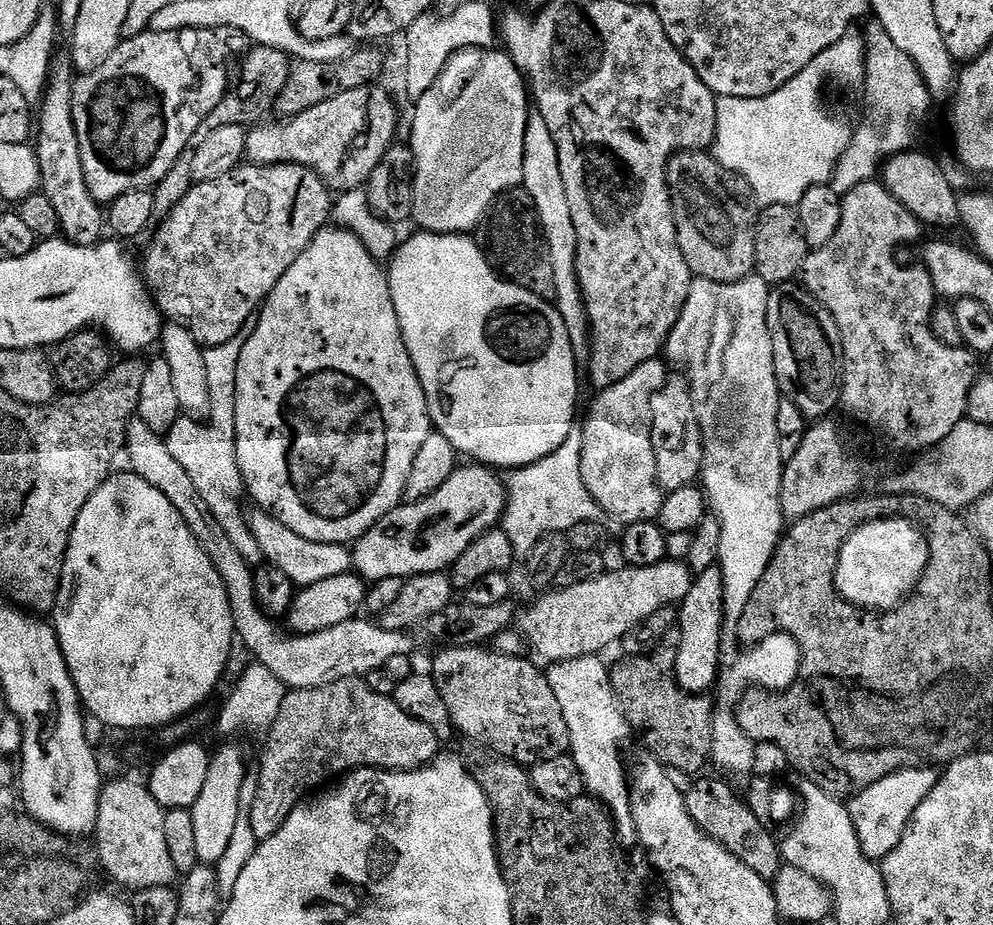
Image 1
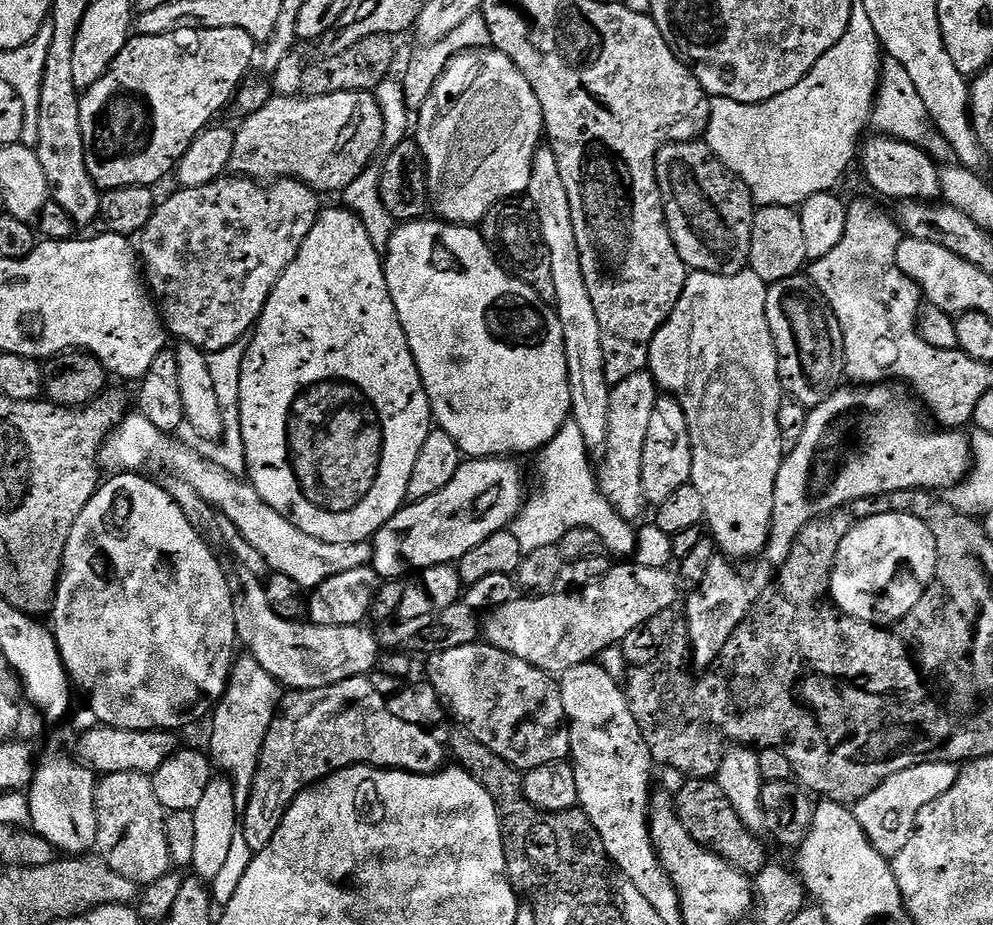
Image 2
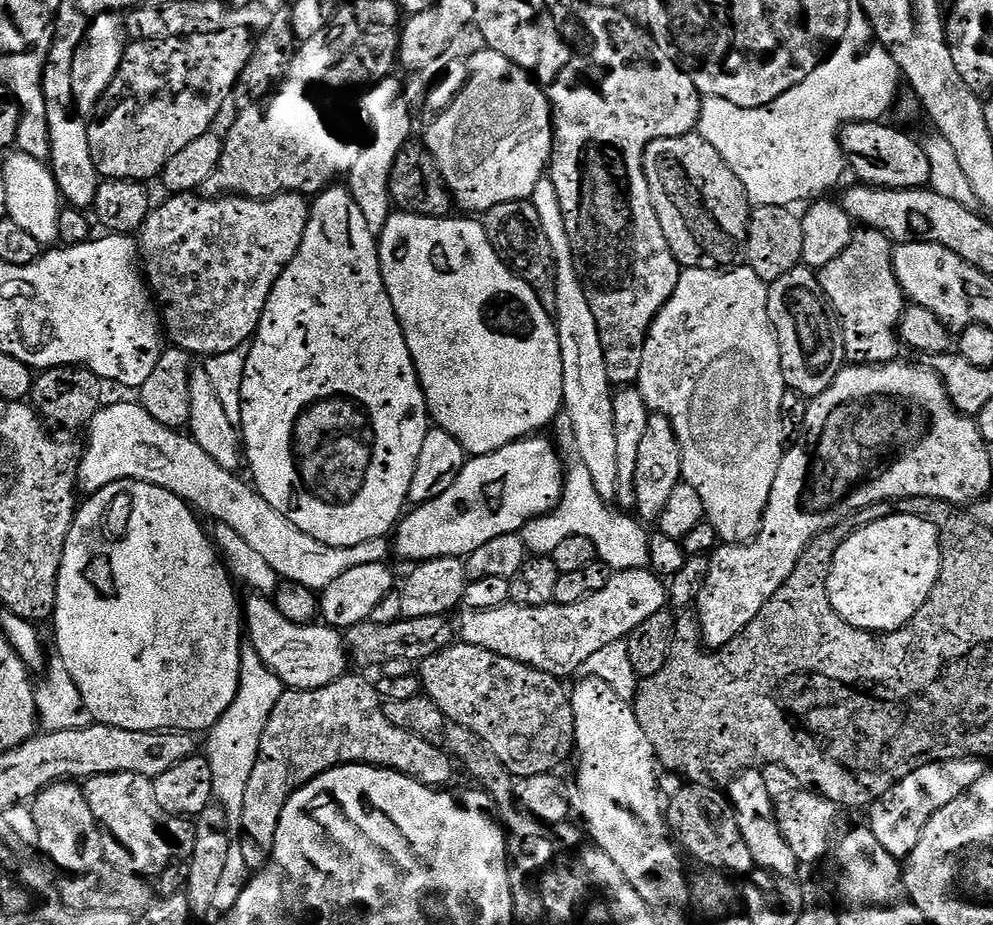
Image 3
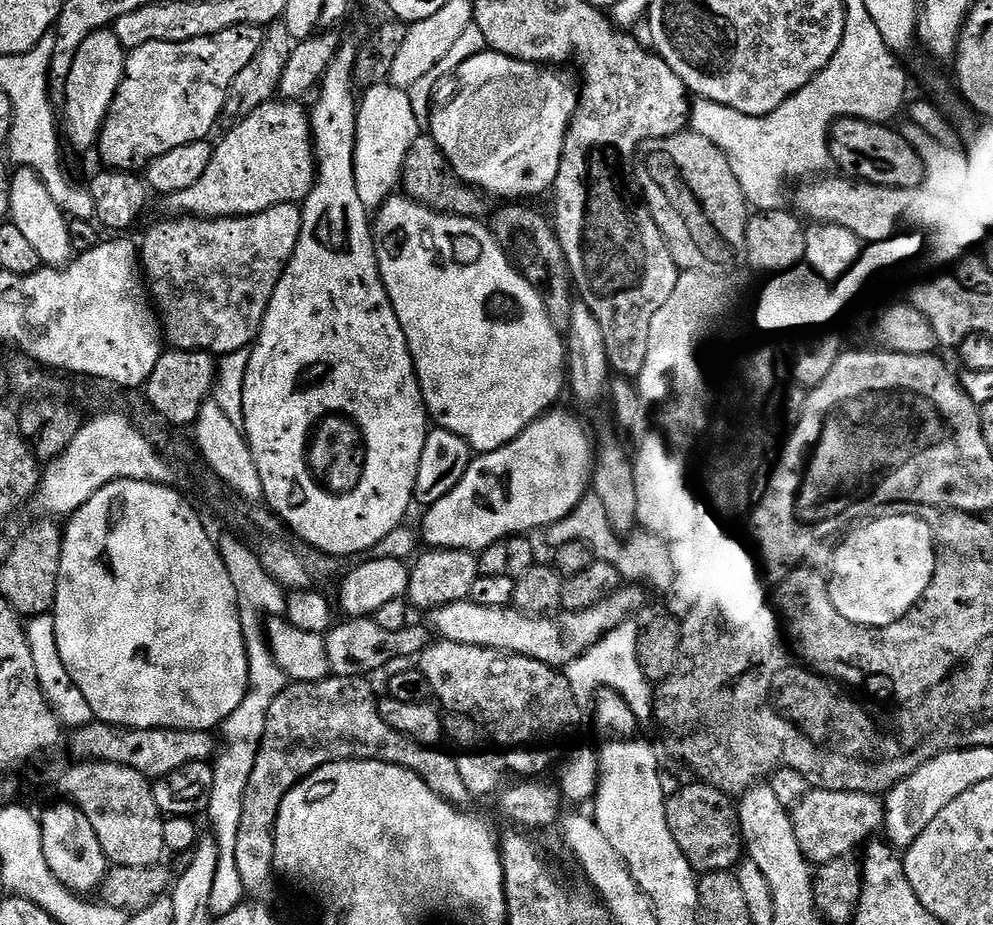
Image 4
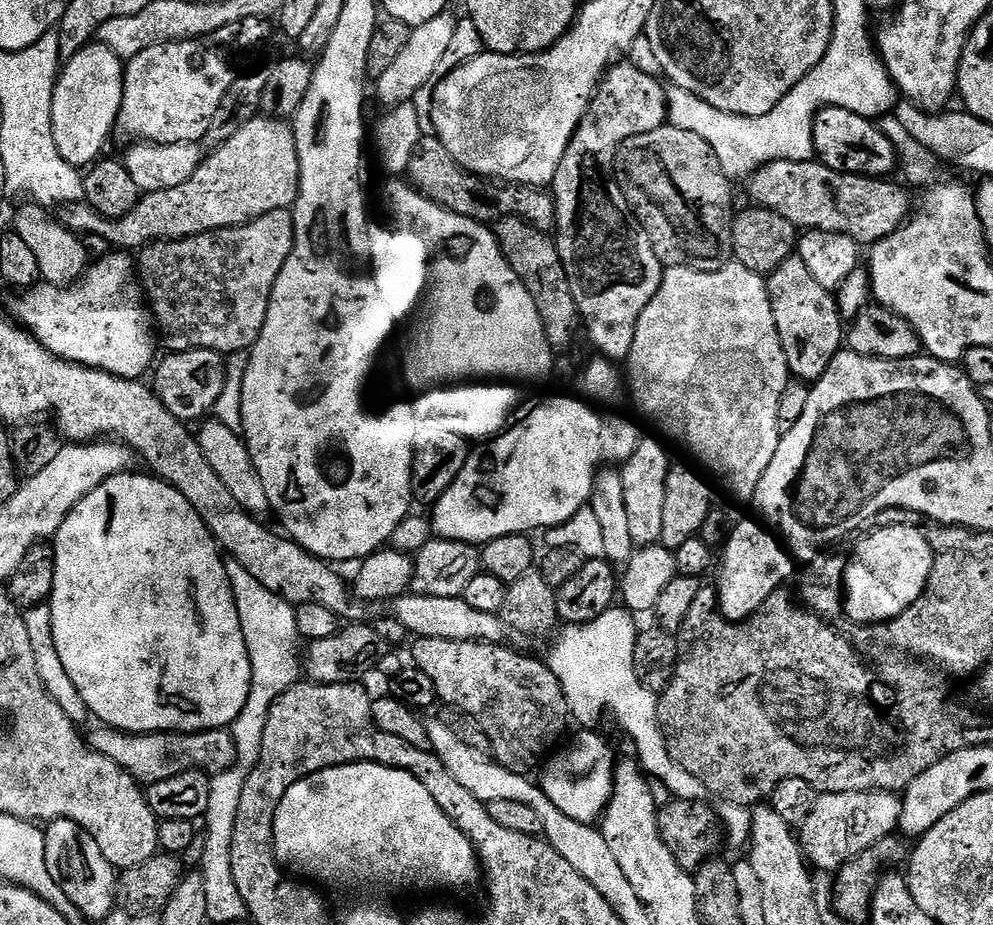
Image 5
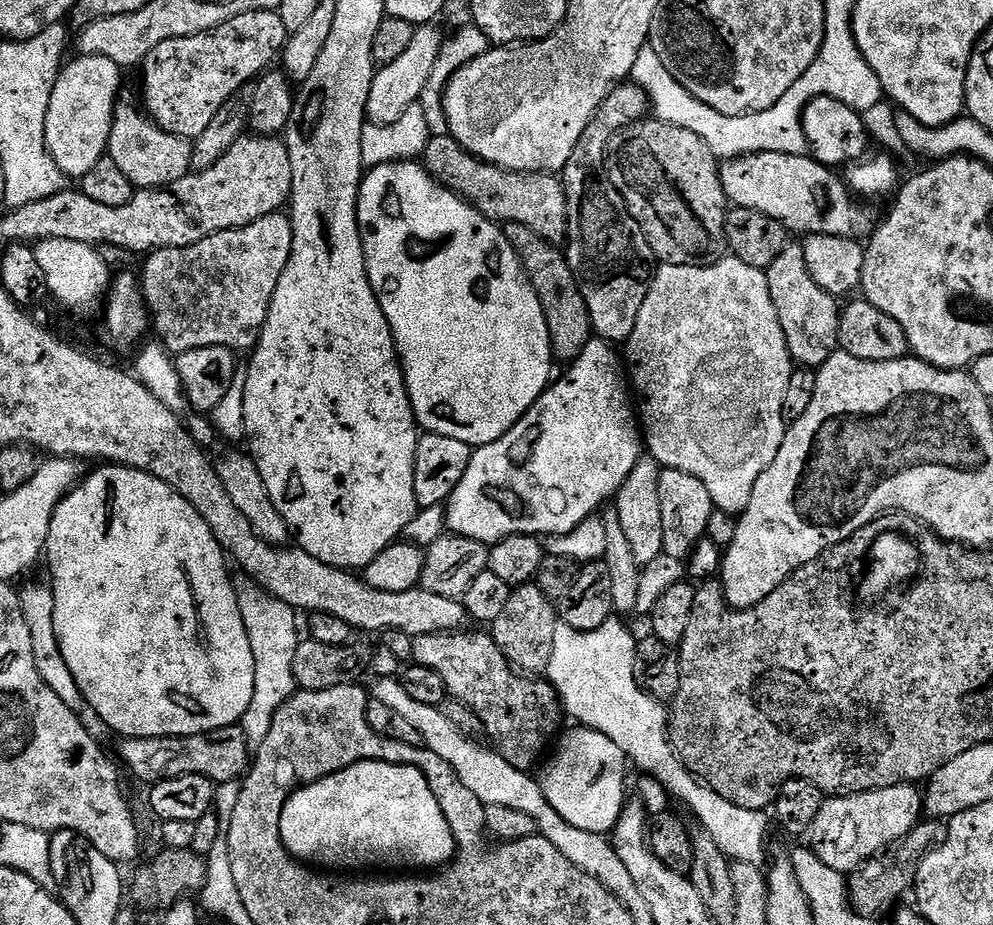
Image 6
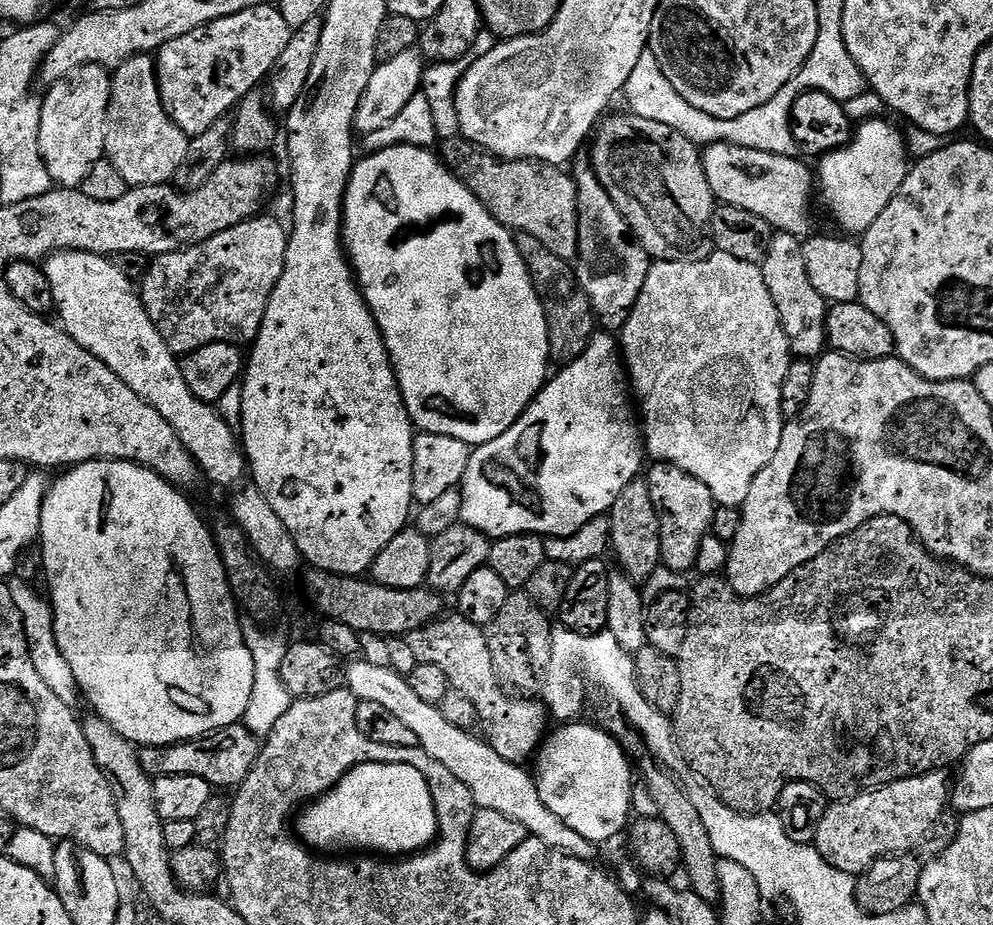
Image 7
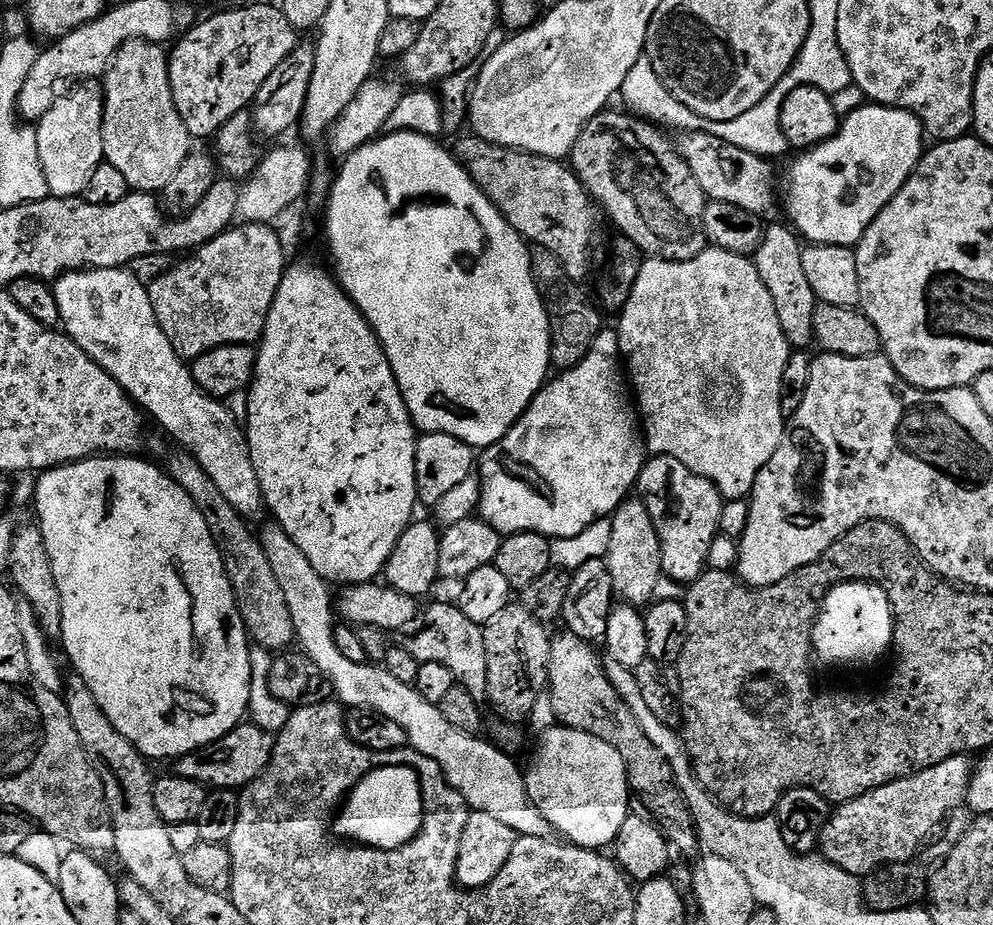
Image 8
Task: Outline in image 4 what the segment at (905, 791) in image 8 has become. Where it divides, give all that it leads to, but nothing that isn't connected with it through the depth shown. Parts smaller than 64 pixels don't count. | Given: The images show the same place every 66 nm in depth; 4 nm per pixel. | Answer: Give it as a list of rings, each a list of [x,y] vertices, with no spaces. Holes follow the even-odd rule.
[[[812,788],[793,806],[790,816],[794,838],[805,860],[816,866],[853,853],[854,848],[859,849],[872,838],[867,836],[879,833],[882,828],[881,801],[866,792],[831,792]]]

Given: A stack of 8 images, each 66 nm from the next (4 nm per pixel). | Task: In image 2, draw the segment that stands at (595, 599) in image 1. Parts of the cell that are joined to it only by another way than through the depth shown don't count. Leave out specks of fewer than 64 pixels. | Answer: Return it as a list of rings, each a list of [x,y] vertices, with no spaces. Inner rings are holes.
[[[620,562],[611,568],[598,582],[587,584],[586,587],[579,590],[560,590],[555,594],[528,594],[523,598],[517,598],[506,602],[506,606],[501,608],[493,608],[487,613],[486,619],[482,624],[482,636],[487,643],[494,645],[498,650],[502,650],[506,654],[515,654],[518,658],[522,658],[522,662],[530,662],[530,666],[534,666],[538,670],[549,674],[563,674],[566,670],[570,670],[579,664],[587,664],[595,661],[599,652],[604,652],[607,648],[619,645],[626,638],[626,634],[630,634],[630,630],[638,630],[638,626],[642,626],[646,622],[650,622],[650,618],[654,618],[654,614],[662,614],[662,610],[667,608],[676,608],[680,592],[676,589],[678,585],[678,576],[675,571],[668,568],[659,568],[658,570],[650,570],[650,566],[638,566],[634,562]]]

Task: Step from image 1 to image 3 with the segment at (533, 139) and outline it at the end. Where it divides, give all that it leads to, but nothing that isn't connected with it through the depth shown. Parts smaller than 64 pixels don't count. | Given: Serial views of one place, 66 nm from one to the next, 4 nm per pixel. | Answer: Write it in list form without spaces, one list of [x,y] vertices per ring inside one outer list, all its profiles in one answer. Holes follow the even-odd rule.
[[[545,178],[534,186],[531,199],[538,218],[542,218],[542,230],[550,241],[550,250],[556,263],[556,306],[554,319],[556,333],[560,339],[562,354],[562,405],[563,415],[568,415],[567,427],[572,433],[574,449],[579,463],[586,466],[592,485],[603,500],[615,501],[620,488],[618,478],[618,438],[614,422],[614,385],[608,377],[608,367],[604,357],[604,347],[600,341],[600,331],[594,322],[594,314],[588,305],[580,275],[576,269],[574,250],[570,246],[570,234],[566,234],[566,222],[558,198],[558,190],[551,178]]]

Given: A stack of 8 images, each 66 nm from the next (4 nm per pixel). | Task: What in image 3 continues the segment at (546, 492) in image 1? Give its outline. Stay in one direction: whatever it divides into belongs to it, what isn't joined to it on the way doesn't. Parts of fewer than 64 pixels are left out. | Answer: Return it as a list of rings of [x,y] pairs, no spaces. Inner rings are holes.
[[[579,462],[573,464],[572,469],[567,469],[564,495],[561,496],[555,511],[524,525],[522,535],[525,549],[532,554],[552,554],[559,544],[566,543],[571,536],[584,536],[580,538],[595,544],[597,557],[607,564],[612,572],[648,568],[649,529],[644,529],[645,525],[635,515],[615,516],[608,509],[611,508],[609,501],[603,500],[592,485],[586,466]]]

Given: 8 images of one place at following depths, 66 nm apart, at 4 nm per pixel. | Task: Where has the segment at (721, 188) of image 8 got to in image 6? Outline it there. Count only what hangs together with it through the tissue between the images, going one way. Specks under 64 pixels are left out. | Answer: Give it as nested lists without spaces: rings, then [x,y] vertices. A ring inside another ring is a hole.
[[[755,152],[724,160],[718,169],[724,198],[729,205],[757,211],[780,223],[789,233],[801,232],[804,238],[841,236],[860,242],[876,230],[878,215],[868,205],[871,203],[857,202],[847,183],[841,177],[839,180],[828,165],[813,160],[811,155]]]

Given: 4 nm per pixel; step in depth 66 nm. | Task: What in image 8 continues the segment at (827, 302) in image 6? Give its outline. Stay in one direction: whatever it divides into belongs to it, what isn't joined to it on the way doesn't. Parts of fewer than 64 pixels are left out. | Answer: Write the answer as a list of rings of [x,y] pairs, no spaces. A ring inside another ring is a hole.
[[[781,224],[767,225],[760,248],[754,255],[754,263],[762,282],[766,282],[766,290],[770,290],[770,298],[774,298],[774,310],[778,310],[778,322],[789,345],[793,349],[804,348],[813,343],[814,310],[818,301],[802,271],[804,248],[801,237],[791,227]]]

